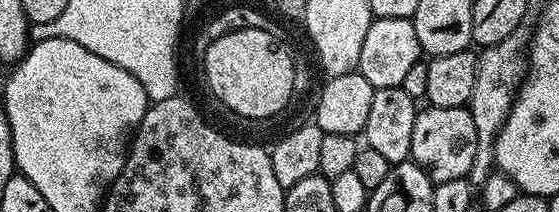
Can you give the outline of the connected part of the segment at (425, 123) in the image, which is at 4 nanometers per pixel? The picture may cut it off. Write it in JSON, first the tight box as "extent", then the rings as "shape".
{"extent":[411,106,478,183],"shape":[[[426,106],[417,113],[411,139],[411,159],[428,172],[433,183],[467,177],[478,155],[476,127],[467,107]]]}

